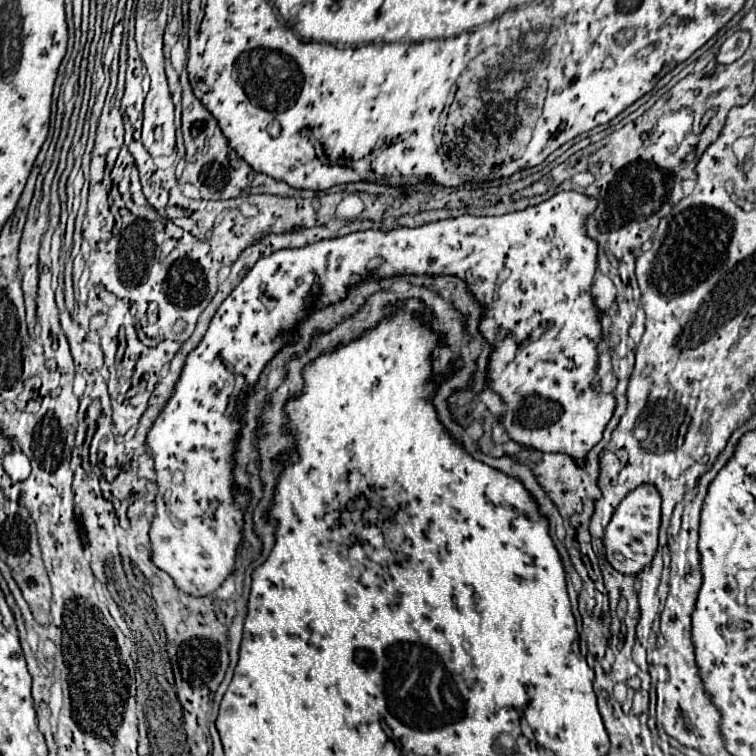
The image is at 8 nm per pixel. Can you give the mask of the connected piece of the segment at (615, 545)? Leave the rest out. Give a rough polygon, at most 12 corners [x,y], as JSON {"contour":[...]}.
{"contour":[[628,493],[606,535],[606,561],[624,575],[650,565],[660,495]]}

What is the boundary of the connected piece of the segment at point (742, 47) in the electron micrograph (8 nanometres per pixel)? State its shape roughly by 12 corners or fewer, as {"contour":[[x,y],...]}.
{"contour":[[736,31],[722,43],[716,61],[736,61],[746,51],[750,35]]}

